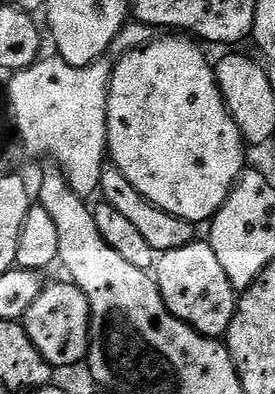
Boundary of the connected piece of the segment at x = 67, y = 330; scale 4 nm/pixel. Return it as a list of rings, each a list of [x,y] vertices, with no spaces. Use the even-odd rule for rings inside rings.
[[[71,280],[45,284],[44,290],[30,303],[22,318],[30,343],[57,370],[68,369],[85,360],[88,355],[88,341],[92,338],[92,316],[86,295]]]

